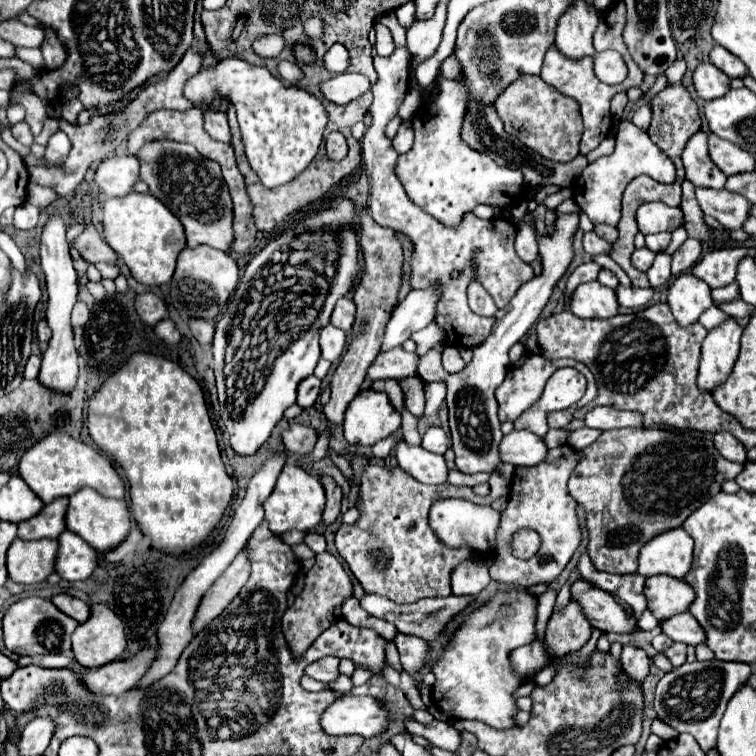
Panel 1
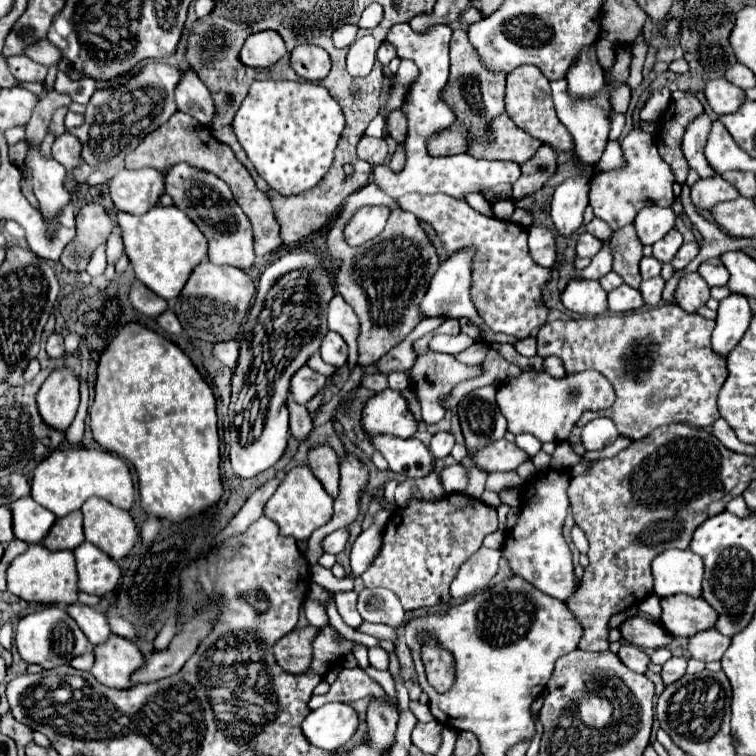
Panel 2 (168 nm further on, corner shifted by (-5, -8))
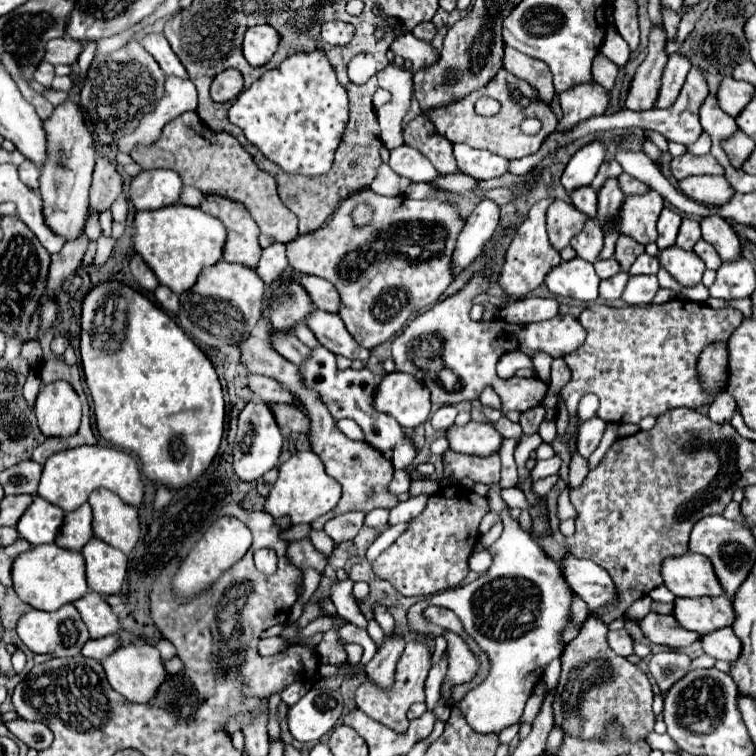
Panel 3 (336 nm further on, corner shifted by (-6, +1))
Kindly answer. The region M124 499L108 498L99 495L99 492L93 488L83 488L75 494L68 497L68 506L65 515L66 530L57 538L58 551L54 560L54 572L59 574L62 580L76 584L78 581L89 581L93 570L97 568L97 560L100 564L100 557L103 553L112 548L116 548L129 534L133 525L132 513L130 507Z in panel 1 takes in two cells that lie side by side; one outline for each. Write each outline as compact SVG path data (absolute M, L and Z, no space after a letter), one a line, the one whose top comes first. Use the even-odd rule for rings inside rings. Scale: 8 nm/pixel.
M83 488L68 497L68 506L65 515L66 530L75 532L94 548L101 557L103 553L116 548L129 534L133 525L130 507L124 499L108 498L99 495L93 488Z
M65 530L57 538L58 551L54 560L54 572L62 580L76 584L78 581L89 581L93 570L100 564L98 552L91 548L81 536Z

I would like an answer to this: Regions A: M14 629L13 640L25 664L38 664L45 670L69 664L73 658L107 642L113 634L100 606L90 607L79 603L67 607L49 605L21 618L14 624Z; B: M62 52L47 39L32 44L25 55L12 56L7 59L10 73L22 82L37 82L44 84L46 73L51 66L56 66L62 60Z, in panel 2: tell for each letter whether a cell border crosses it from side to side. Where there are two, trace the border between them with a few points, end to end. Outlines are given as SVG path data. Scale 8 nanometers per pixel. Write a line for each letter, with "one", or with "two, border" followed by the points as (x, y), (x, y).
A: two, border (65, 607), (65, 611), (77, 623), (91, 647)
B: two, border (24, 55), (38, 63), (42, 63), (48, 68)

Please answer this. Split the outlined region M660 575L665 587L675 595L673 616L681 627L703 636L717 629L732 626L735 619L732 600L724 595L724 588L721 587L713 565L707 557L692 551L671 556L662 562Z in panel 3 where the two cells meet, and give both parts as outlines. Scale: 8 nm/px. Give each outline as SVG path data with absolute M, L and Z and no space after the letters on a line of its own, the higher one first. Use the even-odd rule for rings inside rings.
M688 551L664 559L660 575L675 598L724 595L711 561L700 553Z
M726 595L676 598L674 607L674 619L681 627L696 631L699 636L730 627L735 619L732 600Z

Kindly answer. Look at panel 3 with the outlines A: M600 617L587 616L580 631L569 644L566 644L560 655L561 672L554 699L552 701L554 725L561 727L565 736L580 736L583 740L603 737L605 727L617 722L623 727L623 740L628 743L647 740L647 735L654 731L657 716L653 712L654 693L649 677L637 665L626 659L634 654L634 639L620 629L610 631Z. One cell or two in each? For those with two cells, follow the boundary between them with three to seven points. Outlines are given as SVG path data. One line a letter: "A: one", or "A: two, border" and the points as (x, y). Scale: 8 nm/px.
A: two, border (609, 630), (605, 635), (608, 646), (615, 653), (625, 658)

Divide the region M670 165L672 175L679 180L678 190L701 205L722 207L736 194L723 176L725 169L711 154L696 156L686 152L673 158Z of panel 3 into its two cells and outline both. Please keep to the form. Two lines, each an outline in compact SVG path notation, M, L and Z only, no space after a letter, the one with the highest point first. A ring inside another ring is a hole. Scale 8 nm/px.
M686 152L682 156L673 158L670 165L672 175L677 180L697 175L725 175L725 169L711 154L696 156L691 152Z
M719 175L689 176L679 180L678 185L685 196L707 207L722 207L736 194L729 181Z

